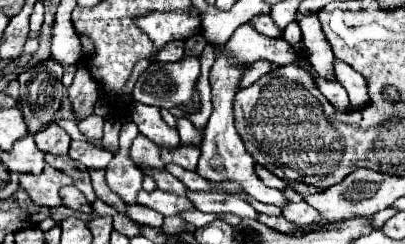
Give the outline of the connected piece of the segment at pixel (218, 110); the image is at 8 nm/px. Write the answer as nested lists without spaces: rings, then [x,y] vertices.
[[[217,48],[217,60],[211,66],[211,88],[213,88],[213,114],[205,126],[203,132],[203,146],[201,146],[201,158],[199,158],[199,166],[197,166],[197,174],[201,174],[203,178],[215,180],[215,182],[237,182],[249,196],[253,196],[255,200],[263,202],[263,204],[275,204],[281,206],[281,196],[285,196],[281,190],[277,188],[269,188],[263,184],[263,180],[255,174],[255,162],[253,158],[247,154],[235,126],[233,126],[233,96],[239,90],[237,84],[241,88],[251,86],[253,82],[257,82],[263,74],[267,74],[273,64],[269,60],[257,60],[255,64],[249,64],[241,76],[241,68],[243,66],[235,66],[231,60],[227,60],[221,54],[221,48]]]

